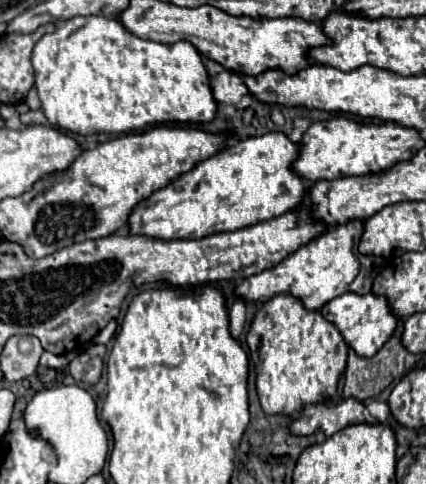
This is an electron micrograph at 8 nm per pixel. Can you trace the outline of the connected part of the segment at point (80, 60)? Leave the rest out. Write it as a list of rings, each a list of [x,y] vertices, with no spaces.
[[[77,16],[61,22],[53,34],[45,34],[35,44],[31,64],[35,68],[35,88],[41,100],[41,110],[49,124],[65,132],[81,136],[123,134],[157,124],[211,122],[217,114],[209,74],[195,46],[189,42],[157,44],[153,40],[141,40],[125,30],[117,18]]]

